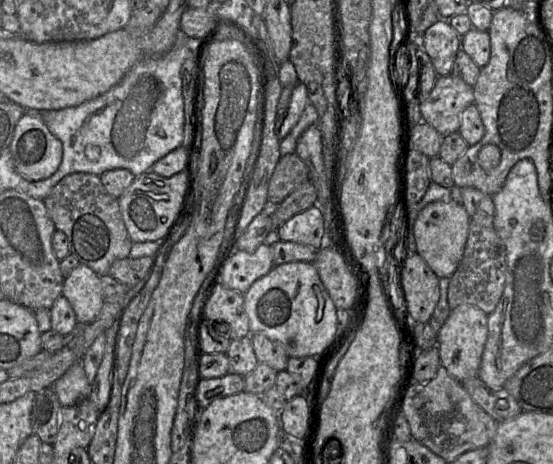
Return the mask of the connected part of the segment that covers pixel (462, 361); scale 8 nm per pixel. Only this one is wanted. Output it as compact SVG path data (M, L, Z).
M463 304L450 311L449 317L438 332L441 365L456 380L478 376L483 350L488 338L488 314L476 306Z

